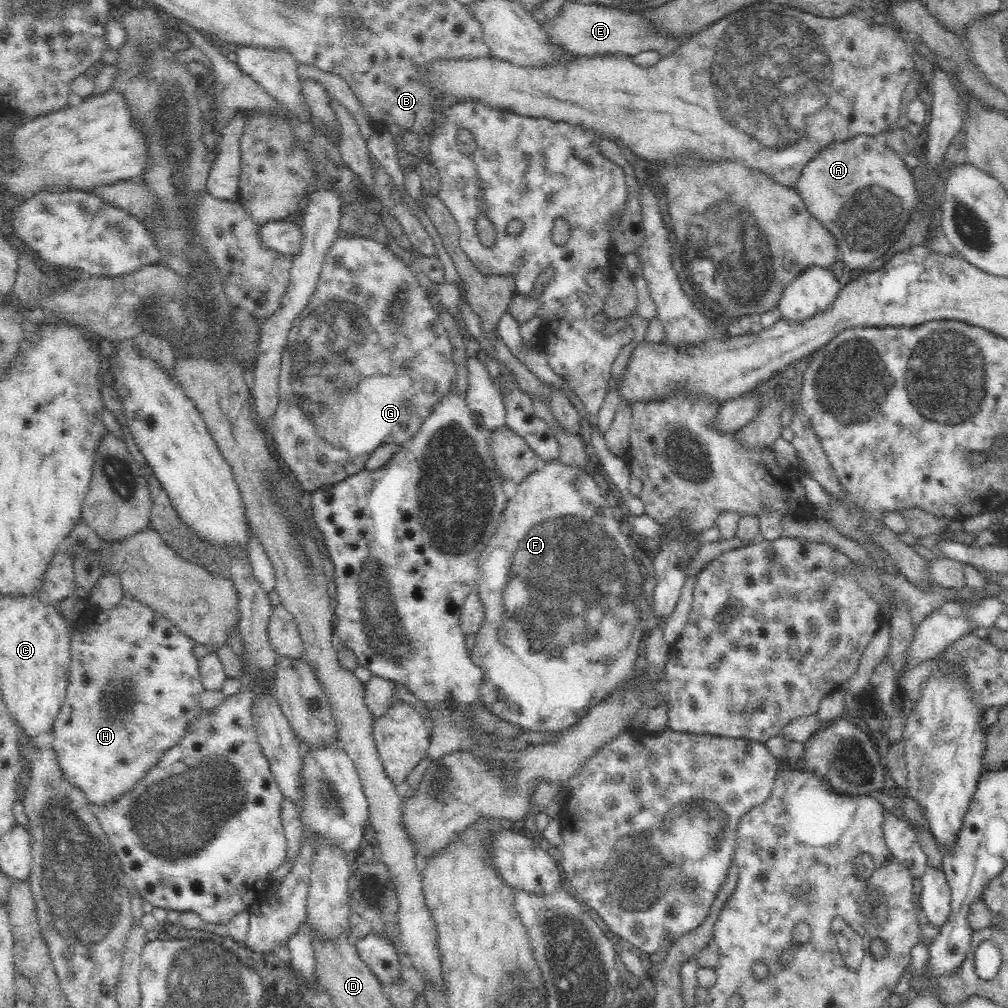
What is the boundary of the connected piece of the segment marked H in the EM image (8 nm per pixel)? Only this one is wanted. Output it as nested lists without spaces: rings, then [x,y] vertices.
[[[129,591],[123,592],[122,600],[119,600],[118,604],[114,604],[110,608],[100,608],[100,612],[96,612],[96,620],[93,625],[88,625],[86,628],[76,627],[73,630],[68,626],[68,632],[70,635],[69,684],[66,702],[62,704],[58,718],[53,724],[53,749],[56,762],[63,770],[64,778],[71,785],[80,788],[90,804],[104,807],[133,791],[135,786],[161,761],[166,752],[170,752],[178,744],[182,744],[182,740],[190,734],[190,729],[195,722],[206,714],[200,704],[202,692],[206,689],[204,689],[200,673],[200,659],[196,656],[197,642],[184,632],[172,618]]]

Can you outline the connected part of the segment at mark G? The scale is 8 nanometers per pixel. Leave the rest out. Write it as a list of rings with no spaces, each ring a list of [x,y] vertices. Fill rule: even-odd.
[[[342,233],[336,240],[335,245],[330,249],[330,252],[328,252],[319,276],[316,290],[312,293],[304,310],[296,316],[296,320],[294,320],[292,328],[289,330],[287,342],[281,354],[279,403],[272,420],[270,420],[269,439],[272,442],[274,441],[276,452],[280,454],[280,460],[284,464],[287,476],[293,480],[301,494],[305,492],[312,494],[316,490],[324,489],[360,472],[360,470],[364,470],[369,456],[380,445],[394,444],[398,448],[402,448],[417,435],[420,425],[432,414],[440,401],[453,390],[451,389],[452,380],[454,380],[454,374],[456,374],[454,356],[452,355],[454,354],[454,348],[452,348],[448,332],[442,325],[442,320],[440,320],[439,308],[436,302],[427,297],[429,291],[425,289],[422,278],[411,272],[410,268],[383,244],[374,240],[366,240],[366,238],[361,238],[360,236]],[[352,398],[360,400],[362,410],[348,410],[348,408],[354,408],[354,406],[346,406],[346,404],[354,404],[354,402],[350,402]],[[339,408],[342,408],[342,414],[346,418],[348,418],[348,412],[362,412],[364,418],[368,418],[364,422],[370,422],[370,428],[366,428],[364,432],[350,432],[348,434],[348,444],[343,448],[339,446],[334,436],[334,424],[338,417],[337,410]]]

